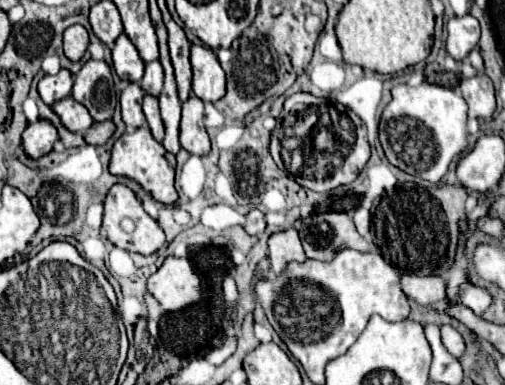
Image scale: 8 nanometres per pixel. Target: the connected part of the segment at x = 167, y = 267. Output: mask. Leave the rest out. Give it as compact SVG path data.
M168 256L148 278L146 290L158 300L164 312L176 312L202 300L200 276L194 272L188 258Z

